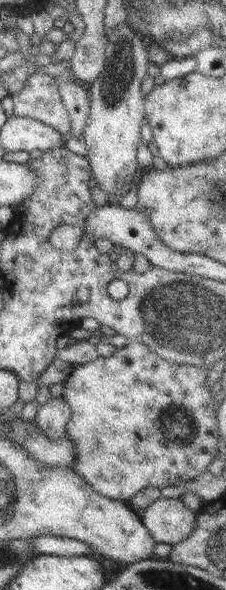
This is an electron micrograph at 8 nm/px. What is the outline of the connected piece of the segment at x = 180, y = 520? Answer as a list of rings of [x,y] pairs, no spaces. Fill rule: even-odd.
[[[161,496],[145,509],[142,522],[155,542],[174,545],[193,534],[197,515],[182,499]]]

